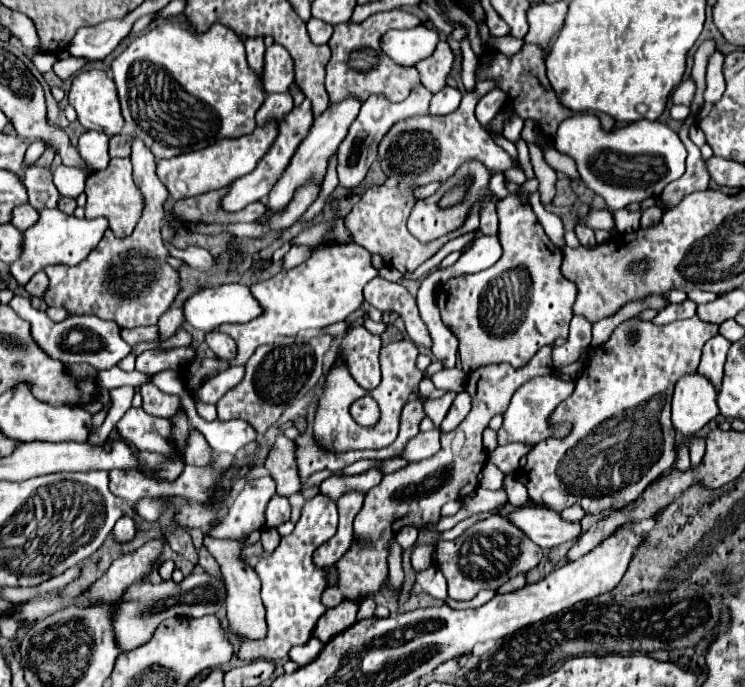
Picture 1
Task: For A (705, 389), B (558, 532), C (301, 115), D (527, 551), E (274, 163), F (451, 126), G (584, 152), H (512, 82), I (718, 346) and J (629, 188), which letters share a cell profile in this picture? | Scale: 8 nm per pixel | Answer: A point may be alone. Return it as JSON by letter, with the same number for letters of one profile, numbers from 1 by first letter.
{"A":1,"B":2,"C":3,"D":4,"E":3,"F":5,"G":6,"H":7,"I":8,"J":6}

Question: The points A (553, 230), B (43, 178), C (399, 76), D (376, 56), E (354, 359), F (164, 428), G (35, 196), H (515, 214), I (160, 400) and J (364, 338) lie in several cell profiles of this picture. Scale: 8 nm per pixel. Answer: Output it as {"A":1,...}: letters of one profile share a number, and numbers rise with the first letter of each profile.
{"A":1,"B":2,"C":3,"D":3,"E":4,"F":5,"G":2,"H":6,"I":7,"J":4}

